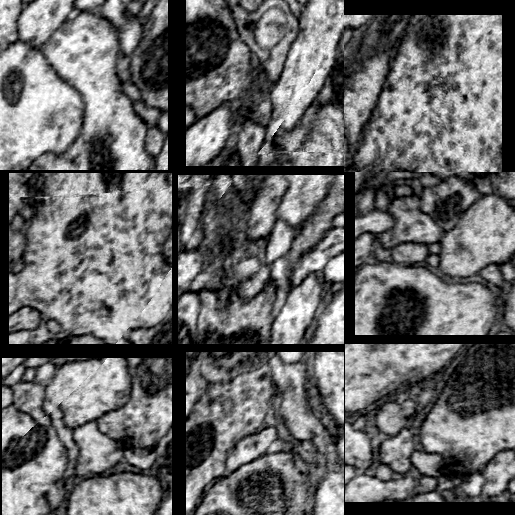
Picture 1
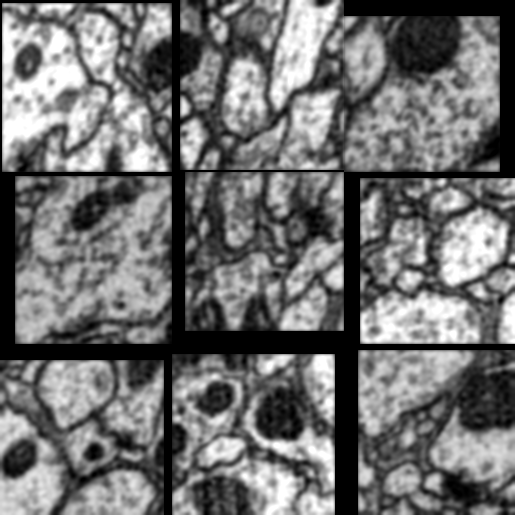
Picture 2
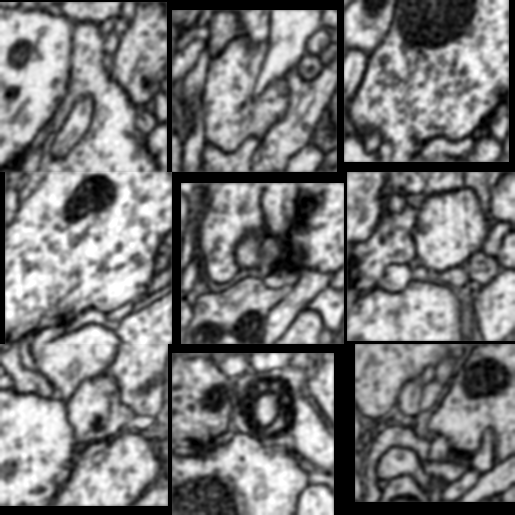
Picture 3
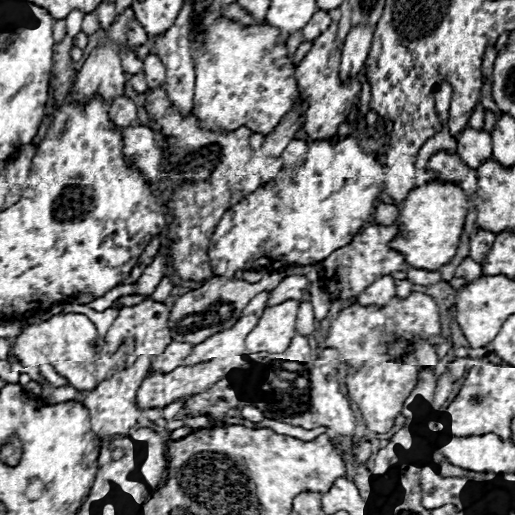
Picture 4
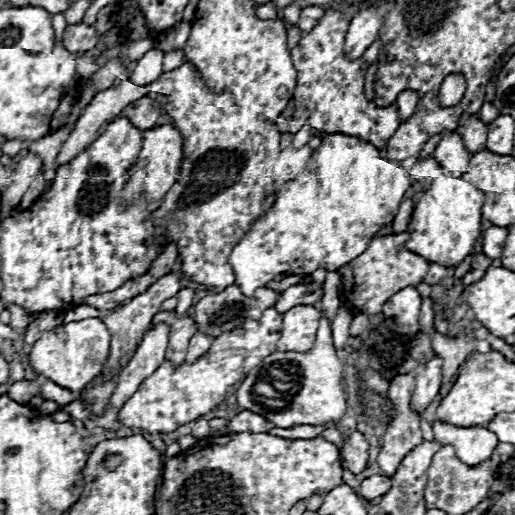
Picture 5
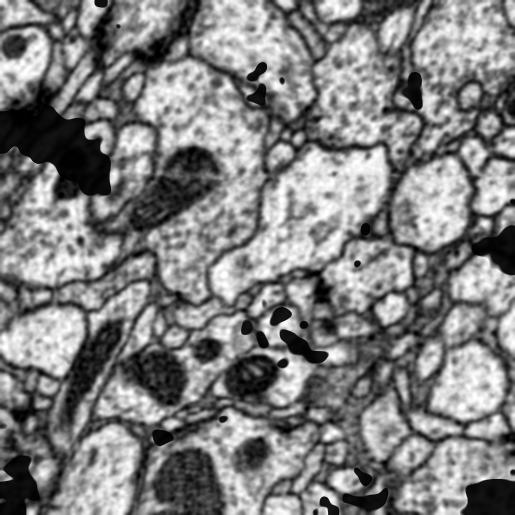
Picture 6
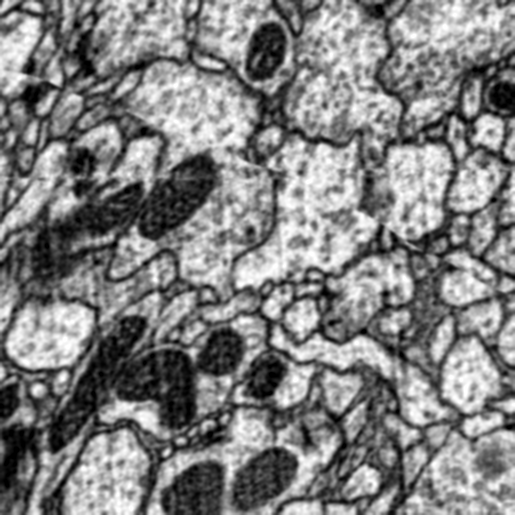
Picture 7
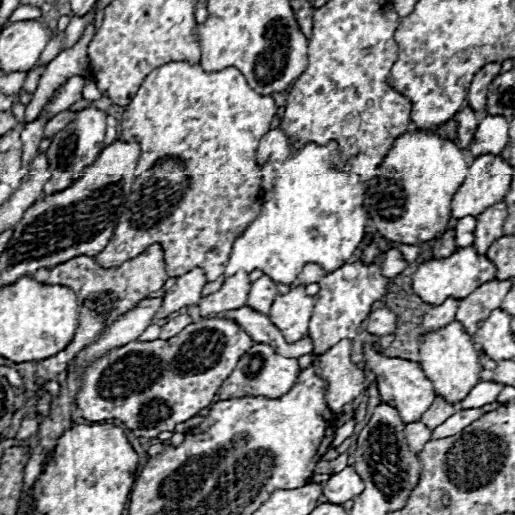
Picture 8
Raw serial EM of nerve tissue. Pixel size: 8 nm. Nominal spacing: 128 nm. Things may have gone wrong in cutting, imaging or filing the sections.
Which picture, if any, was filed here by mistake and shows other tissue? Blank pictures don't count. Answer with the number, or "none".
none

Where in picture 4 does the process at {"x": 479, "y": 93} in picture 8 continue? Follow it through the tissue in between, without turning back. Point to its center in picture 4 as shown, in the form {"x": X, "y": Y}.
{"x": 473, "y": 146}

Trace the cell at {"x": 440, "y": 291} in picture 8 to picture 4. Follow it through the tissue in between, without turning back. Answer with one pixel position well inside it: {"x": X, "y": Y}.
{"x": 483, "y": 306}

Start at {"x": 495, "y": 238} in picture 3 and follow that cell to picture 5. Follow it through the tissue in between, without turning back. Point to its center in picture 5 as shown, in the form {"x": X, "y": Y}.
{"x": 493, "y": 244}

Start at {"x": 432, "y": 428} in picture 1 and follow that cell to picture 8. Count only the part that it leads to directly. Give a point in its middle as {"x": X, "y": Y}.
{"x": 449, "y": 359}

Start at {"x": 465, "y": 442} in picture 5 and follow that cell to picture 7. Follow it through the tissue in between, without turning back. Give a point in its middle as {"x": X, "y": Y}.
{"x": 419, "y": 404}

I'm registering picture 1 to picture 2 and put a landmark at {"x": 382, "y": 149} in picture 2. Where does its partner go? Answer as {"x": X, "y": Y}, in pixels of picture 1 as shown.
{"x": 394, "y": 140}

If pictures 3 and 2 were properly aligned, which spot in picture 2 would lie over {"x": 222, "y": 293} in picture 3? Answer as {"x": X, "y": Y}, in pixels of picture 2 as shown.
{"x": 227, "y": 269}

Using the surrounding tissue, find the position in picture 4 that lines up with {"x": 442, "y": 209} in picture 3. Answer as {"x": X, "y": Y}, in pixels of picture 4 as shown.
{"x": 432, "y": 217}

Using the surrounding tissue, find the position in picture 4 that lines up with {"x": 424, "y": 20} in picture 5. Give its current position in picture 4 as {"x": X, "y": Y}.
{"x": 416, "y": 12}

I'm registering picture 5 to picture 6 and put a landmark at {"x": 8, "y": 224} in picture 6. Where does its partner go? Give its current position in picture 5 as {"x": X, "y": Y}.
{"x": 28, "y": 235}

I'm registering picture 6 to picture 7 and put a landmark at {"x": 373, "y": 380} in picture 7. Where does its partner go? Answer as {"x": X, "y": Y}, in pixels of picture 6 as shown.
{"x": 360, "y": 375}

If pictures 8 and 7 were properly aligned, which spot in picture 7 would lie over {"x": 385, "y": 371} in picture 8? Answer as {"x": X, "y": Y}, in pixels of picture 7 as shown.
{"x": 396, "y": 375}

